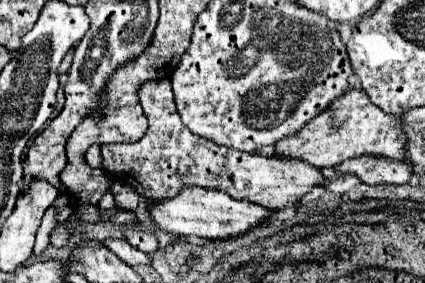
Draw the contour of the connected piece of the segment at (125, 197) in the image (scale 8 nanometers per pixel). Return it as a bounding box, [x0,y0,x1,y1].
[110,182,140,210]

